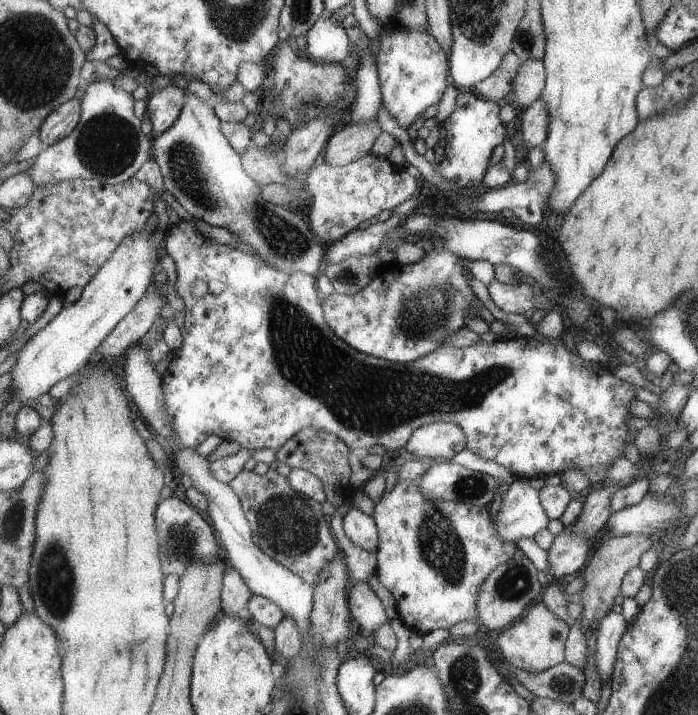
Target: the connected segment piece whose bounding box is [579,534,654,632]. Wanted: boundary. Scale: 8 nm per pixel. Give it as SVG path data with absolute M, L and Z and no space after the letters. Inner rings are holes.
M631 534L603 537L597 547L594 549L593 557L589 561L587 567L583 571L585 586L581 591L581 604L583 604L583 616L579 618L581 626L585 628L585 632L589 628L599 628L601 622L611 614L615 608L615 598L621 596L625 576L628 575L633 568L639 566L641 556L653 548L653 540L651 536L645 534Z

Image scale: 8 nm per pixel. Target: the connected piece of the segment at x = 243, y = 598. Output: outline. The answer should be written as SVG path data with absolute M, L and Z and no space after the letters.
M228 567L223 576L222 615L239 616L243 608L248 607L252 592L241 574L234 568Z

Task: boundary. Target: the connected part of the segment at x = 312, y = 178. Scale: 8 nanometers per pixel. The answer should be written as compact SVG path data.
M371 154L347 166L331 166L323 162L303 179L311 196L311 228L321 238L321 242L335 243L357 231L361 222L370 221L374 217L383 218L387 212L413 198L423 181L411 176L405 167Z

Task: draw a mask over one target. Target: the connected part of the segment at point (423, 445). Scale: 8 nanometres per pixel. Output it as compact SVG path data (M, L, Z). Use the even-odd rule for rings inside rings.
M453 422L431 423L419 428L405 446L405 450L421 461L452 460L462 450L467 450L467 434Z

